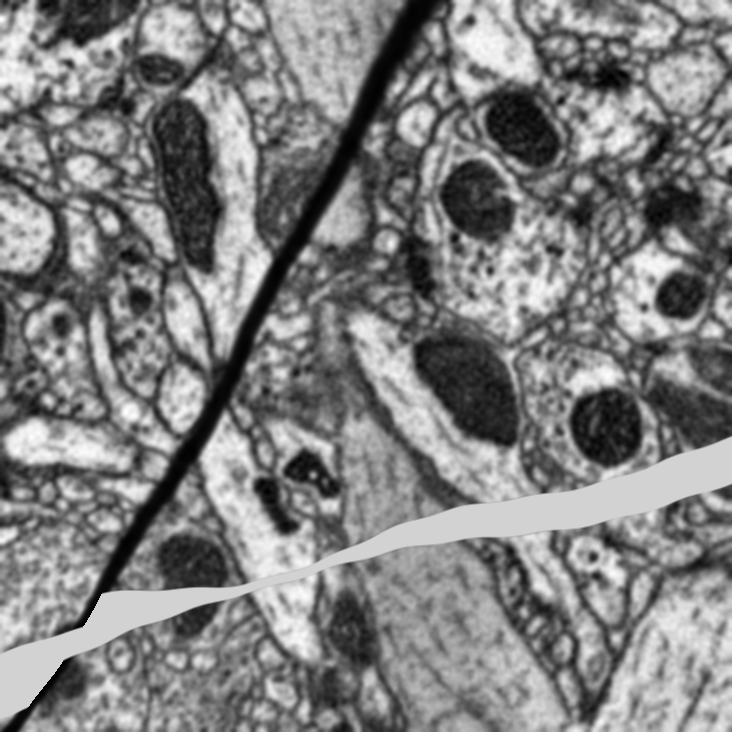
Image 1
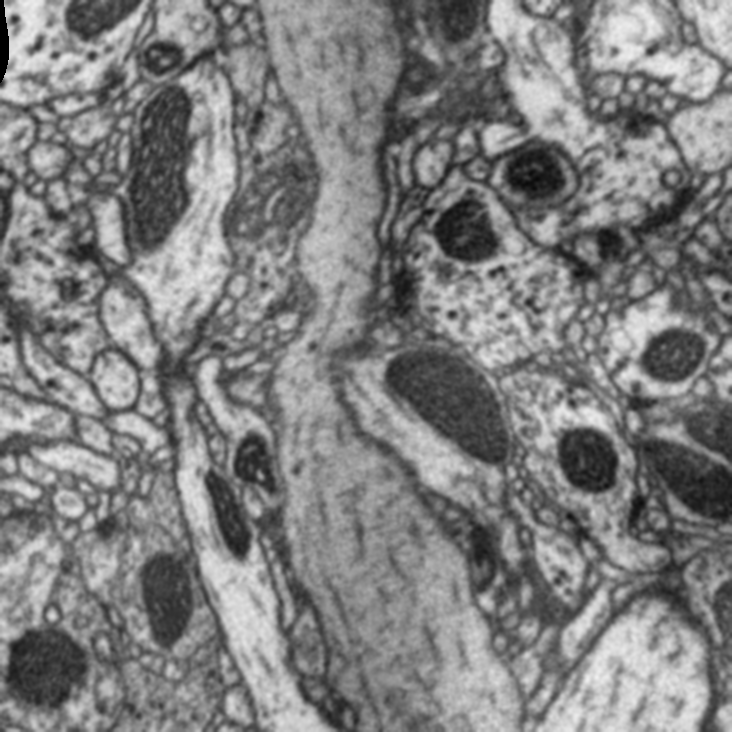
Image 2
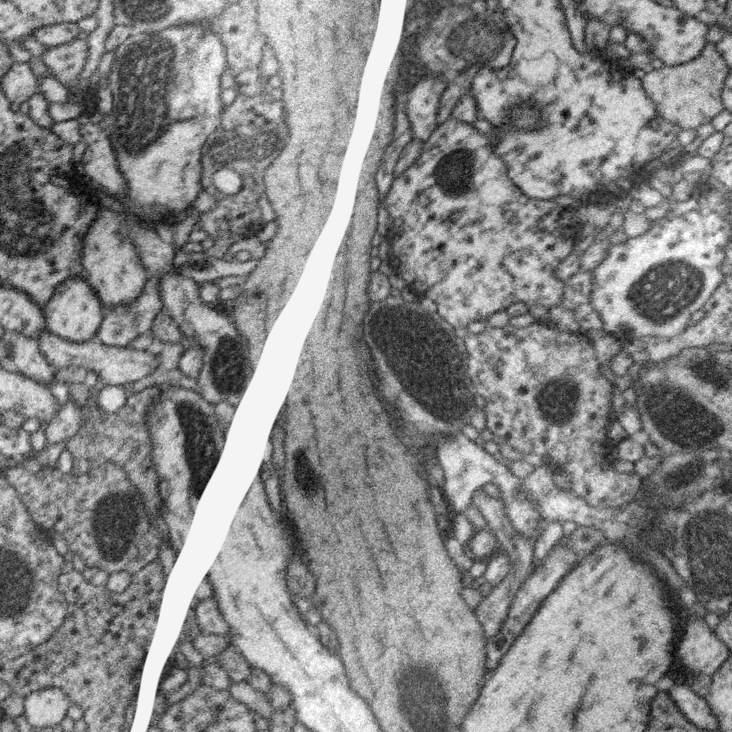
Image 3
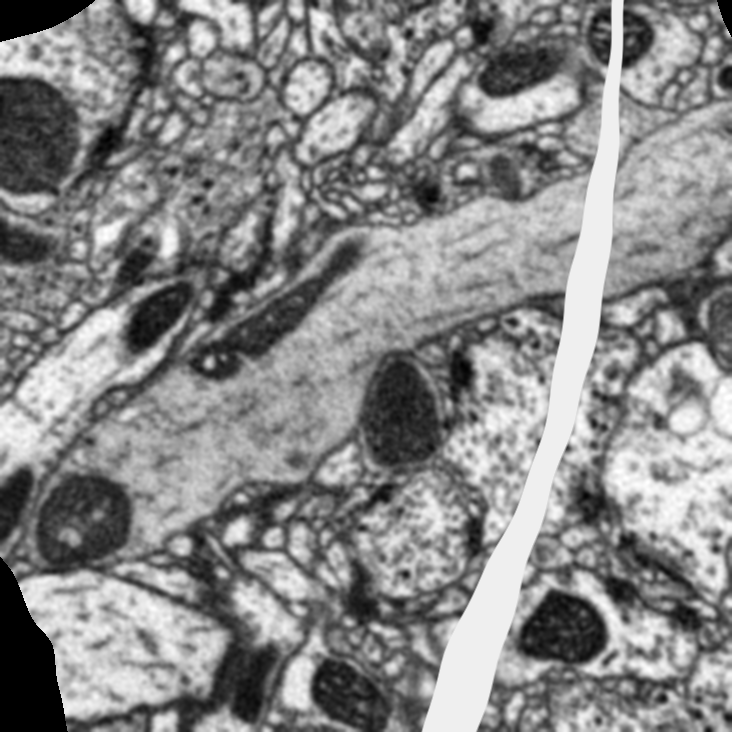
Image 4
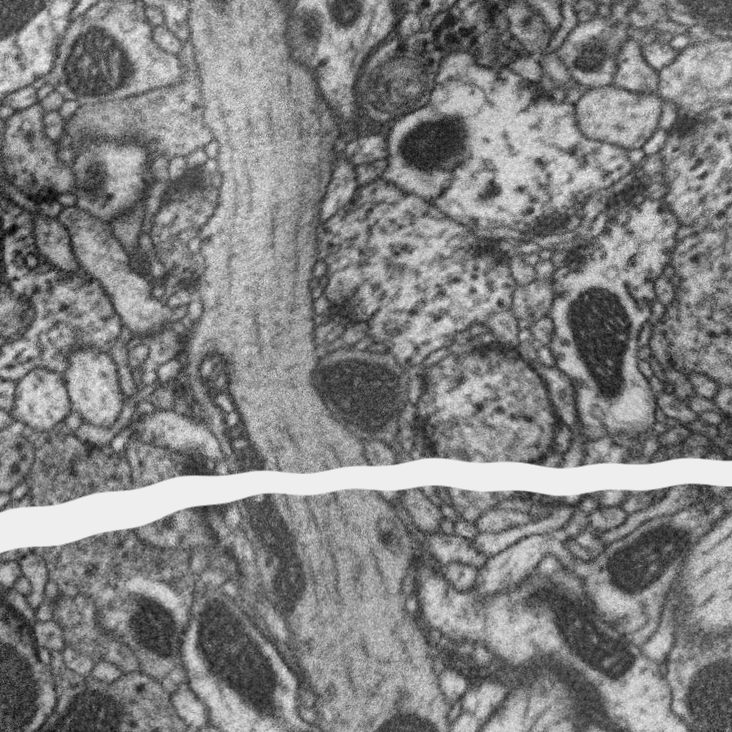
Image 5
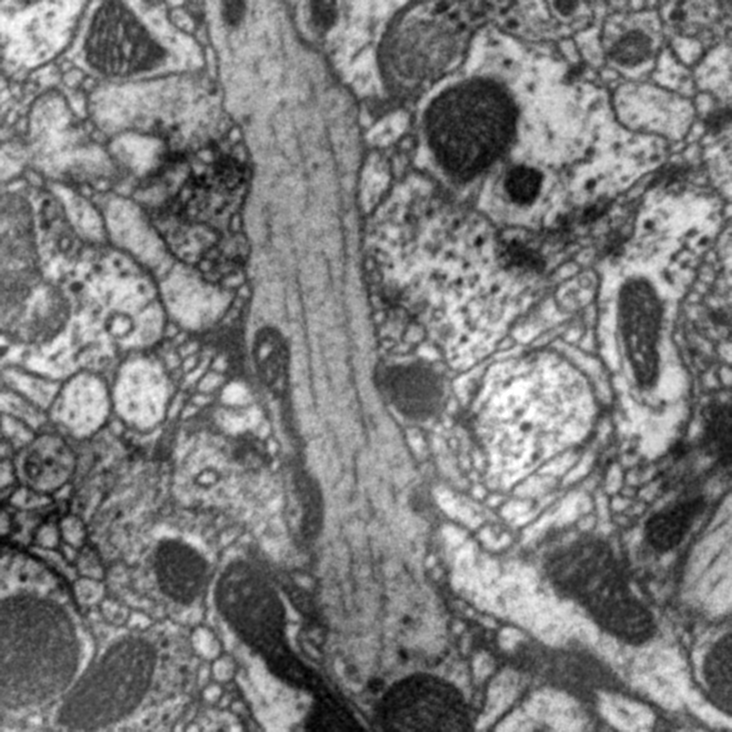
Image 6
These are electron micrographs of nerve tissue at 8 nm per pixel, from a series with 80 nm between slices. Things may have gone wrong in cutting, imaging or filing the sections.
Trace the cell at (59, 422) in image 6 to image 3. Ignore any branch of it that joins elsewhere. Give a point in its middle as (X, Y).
(74, 311)

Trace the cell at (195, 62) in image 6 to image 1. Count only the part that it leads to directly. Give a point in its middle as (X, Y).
(171, 43)

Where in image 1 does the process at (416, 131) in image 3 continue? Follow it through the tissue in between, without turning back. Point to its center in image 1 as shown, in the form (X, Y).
(413, 122)

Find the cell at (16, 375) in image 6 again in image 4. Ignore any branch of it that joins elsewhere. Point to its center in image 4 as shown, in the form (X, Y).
(297, 47)

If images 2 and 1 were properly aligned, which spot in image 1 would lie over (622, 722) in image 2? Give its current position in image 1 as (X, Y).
(662, 718)

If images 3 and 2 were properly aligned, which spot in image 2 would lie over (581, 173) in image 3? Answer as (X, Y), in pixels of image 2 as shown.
(586, 228)

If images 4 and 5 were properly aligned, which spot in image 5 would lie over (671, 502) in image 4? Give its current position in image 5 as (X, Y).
(522, 174)

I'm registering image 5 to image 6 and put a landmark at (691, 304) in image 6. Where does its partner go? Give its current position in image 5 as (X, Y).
(654, 330)

